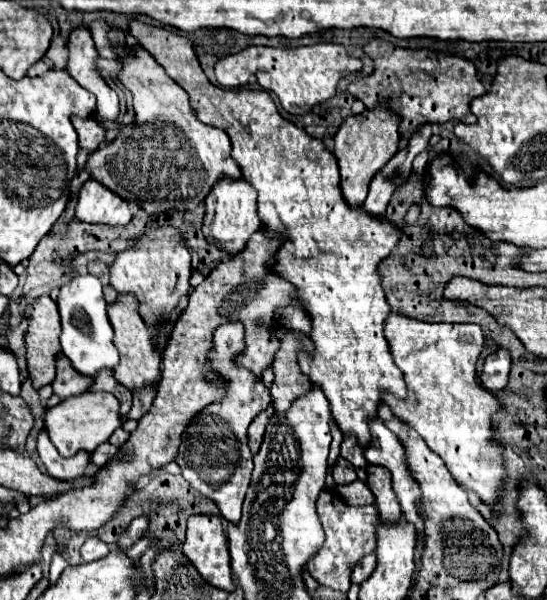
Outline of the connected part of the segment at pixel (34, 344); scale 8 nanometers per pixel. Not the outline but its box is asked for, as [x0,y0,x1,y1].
[25,295,61,389]

